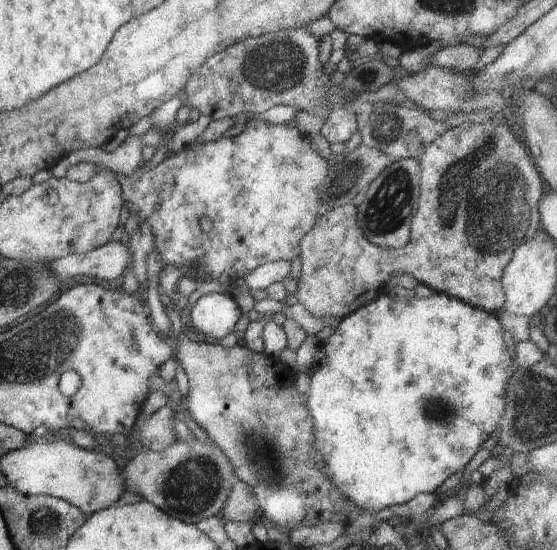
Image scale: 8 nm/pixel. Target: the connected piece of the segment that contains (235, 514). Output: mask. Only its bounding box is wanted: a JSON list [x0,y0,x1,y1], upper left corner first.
[221,480,258,523]

